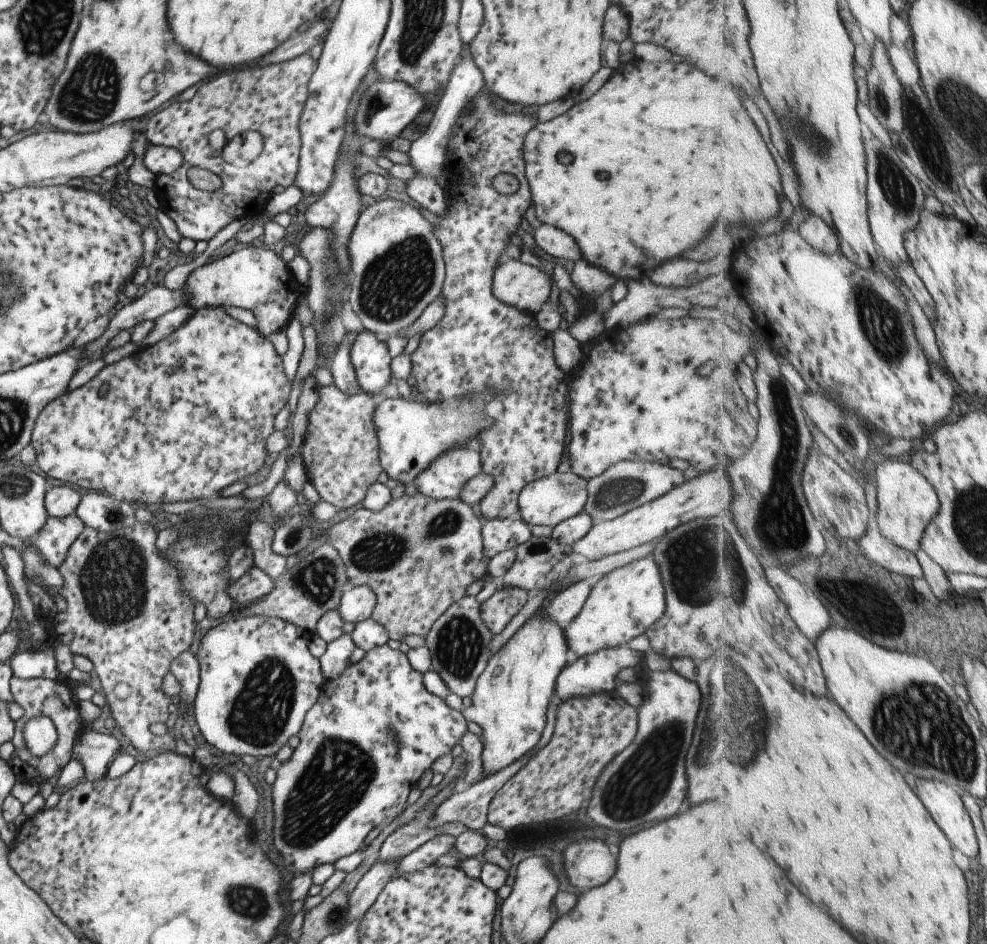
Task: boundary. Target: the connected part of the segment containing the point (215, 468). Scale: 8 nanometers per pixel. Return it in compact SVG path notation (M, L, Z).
M223 307L194 309L190 320L186 320L184 326L170 332L168 338L162 338L160 342L147 347L139 348L129 357L106 365L98 376L94 376L88 384L80 386L73 391L58 396L48 403L38 415L32 431L30 444L36 451L36 464L38 468L62 482L76 484L86 490L106 492L119 501L126 501L136 506L150 506L150 504L166 504L166 502L192 502L192 500L204 500L218 496L220 490L234 482L244 481L250 474L256 474L266 465L266 440L274 432L274 418L276 414L286 407L292 392L292 382L286 376L282 367L282 358L276 354L272 342L264 338L256 329L238 321L226 314Z

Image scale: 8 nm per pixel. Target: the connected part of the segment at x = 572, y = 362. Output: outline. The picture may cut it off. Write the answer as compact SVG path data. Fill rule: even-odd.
M562 328L553 332L551 337L554 343L556 364L565 375L571 377L584 358L581 344L573 338L568 330L562 330Z

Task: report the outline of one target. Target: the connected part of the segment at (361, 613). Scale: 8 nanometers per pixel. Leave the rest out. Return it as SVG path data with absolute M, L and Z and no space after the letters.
M370 586L349 587L341 595L339 613L342 620L356 625L372 616L376 604L376 594Z

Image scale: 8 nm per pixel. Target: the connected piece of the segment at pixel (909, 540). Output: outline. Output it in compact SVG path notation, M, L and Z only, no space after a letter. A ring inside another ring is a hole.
M892 457L879 465L876 476L878 511L874 520L878 521L882 534L894 544L910 552L918 552L922 549L922 540L928 526L941 510L941 496L938 496L937 488L911 462L904 462L898 457Z

